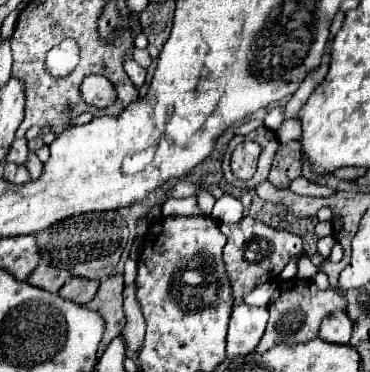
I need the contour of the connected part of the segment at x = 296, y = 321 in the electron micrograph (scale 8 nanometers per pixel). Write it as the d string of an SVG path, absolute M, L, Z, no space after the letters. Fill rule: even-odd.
M293 278L287 282L281 282L277 286L277 290L273 292L271 300L269 300L269 322L265 328L265 334L257 346L257 352L263 354L269 348L273 348L275 344L299 344L299 342L309 342L313 338L317 338L319 332L319 324L325 316L337 312L337 310L345 310L345 300L339 292L335 292L333 288L329 290L319 290L313 280L303 280L303 278Z

